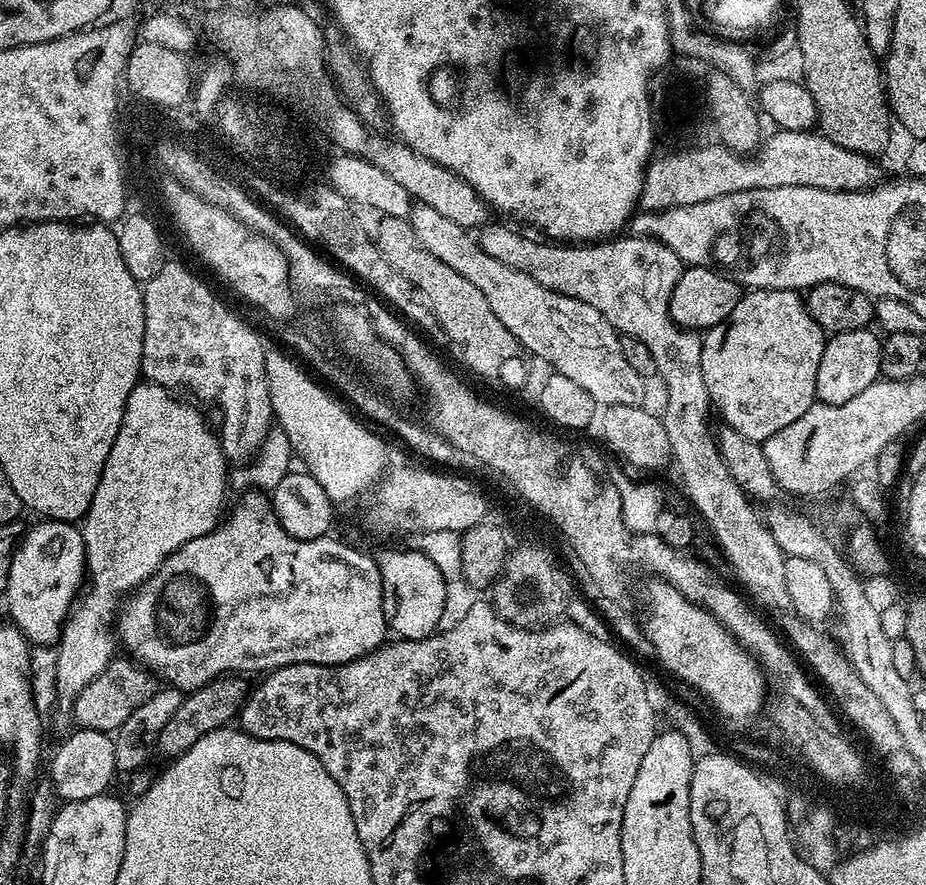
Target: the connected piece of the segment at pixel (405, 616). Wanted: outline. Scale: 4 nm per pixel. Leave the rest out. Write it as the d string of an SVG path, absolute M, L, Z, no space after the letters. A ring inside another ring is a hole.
M396 548L384 557L379 557L380 577L382 578L382 610L389 629L401 640L421 640L433 635L441 627L440 619L444 616L444 603L448 600L449 581L444 579L442 570L426 558L419 550L411 552L408 548Z

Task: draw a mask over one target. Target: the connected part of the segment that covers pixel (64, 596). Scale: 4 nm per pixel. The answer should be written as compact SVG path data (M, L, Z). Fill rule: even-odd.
M44 518L36 523L40 524L25 531L10 562L8 612L12 615L11 623L27 641L33 645L55 645L62 625L69 619L86 584L84 534L75 523L67 520Z

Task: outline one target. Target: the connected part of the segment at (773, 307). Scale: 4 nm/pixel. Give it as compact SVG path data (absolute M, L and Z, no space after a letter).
M760 288L745 291L738 306L730 310L725 320L707 329L702 339L702 378L706 378L711 407L715 411L717 408L724 418L723 423L738 430L738 434L761 442L769 440L817 403L818 362L822 362L826 334L818 322L814 322L805 297L799 291Z

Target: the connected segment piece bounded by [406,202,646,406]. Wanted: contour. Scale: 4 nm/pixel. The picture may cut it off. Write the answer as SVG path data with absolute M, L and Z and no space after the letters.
M413 203L406 219L411 224L418 242L422 242L422 246L426 246L426 250L430 250L434 258L446 262L446 266L452 267L458 274L462 274L462 278L467 278L474 286L478 286L482 294L486 294L486 303L490 310L494 310L498 322L502 322L502 326L506 326L506 330L510 330L510 334L518 338L525 353L533 352L538 359L549 364L552 372L561 372L566 374L566 378L578 382L578 386L582 386L582 390L586 390L586 394L590 394L590 398L594 398L597 405L636 406L645 403L645 377L640 376L634 366L630 366L624 353L621 333L612 328L610 322L606 322L606 318L602 318L602 314L594 310L594 306L586 306L586 302L578 302L578 298L558 294L534 282L530 274L522 274L522 270L514 270L514 266L506 266L506 262L490 258L490 254L482 250L479 239L469 229L458 226L458 222L450 222L450 218L438 214L438 210L433 210L430 206Z

